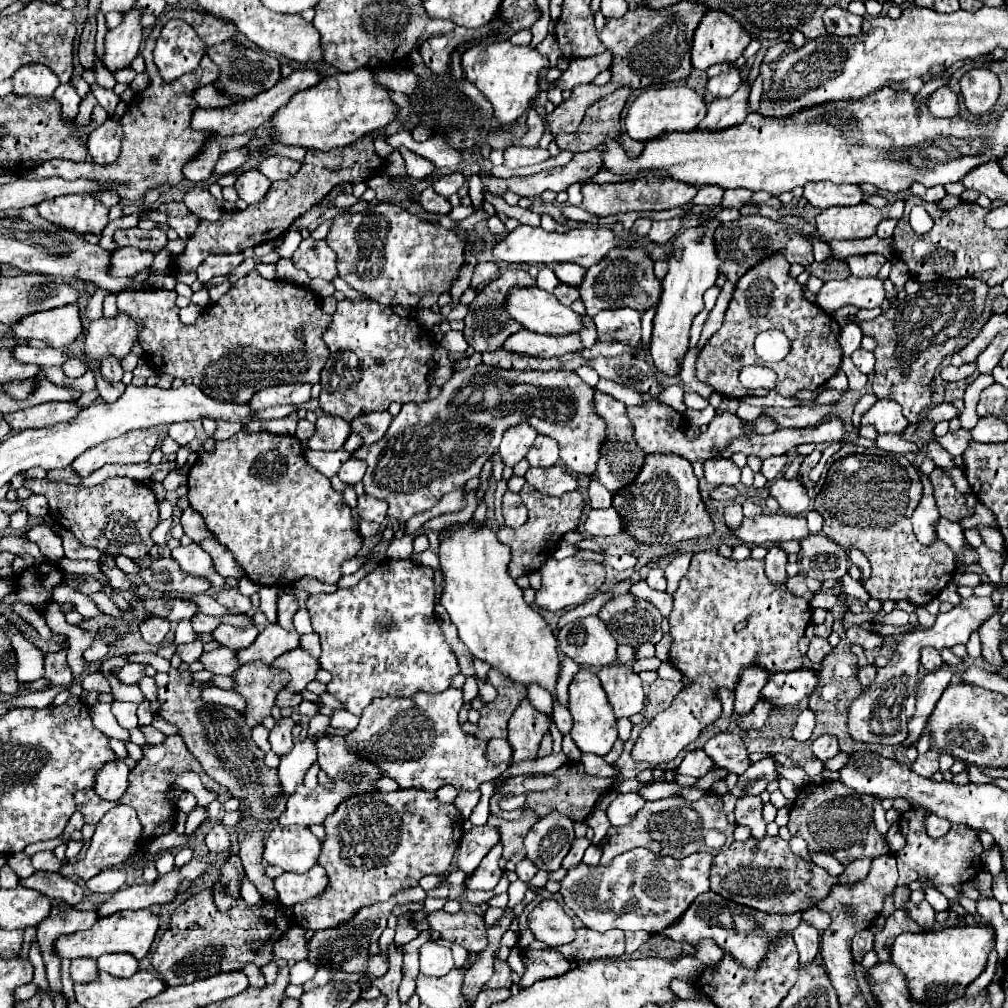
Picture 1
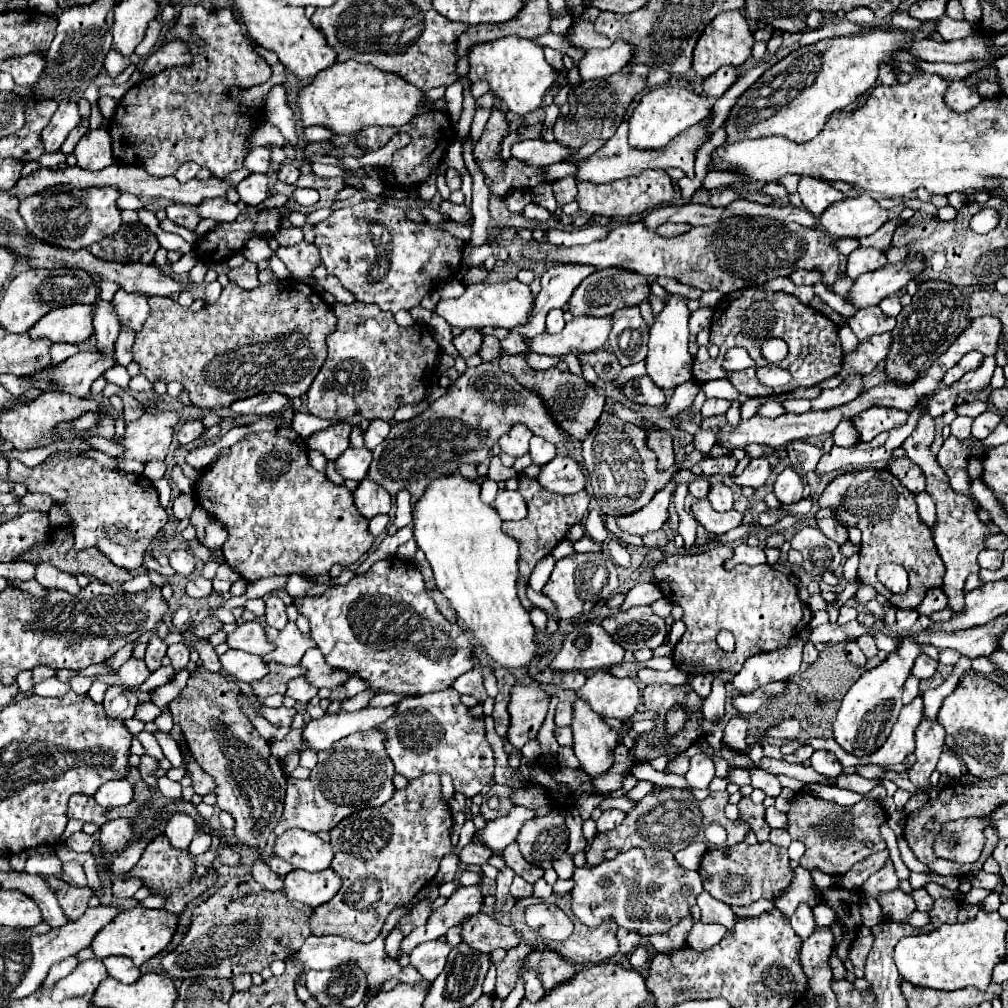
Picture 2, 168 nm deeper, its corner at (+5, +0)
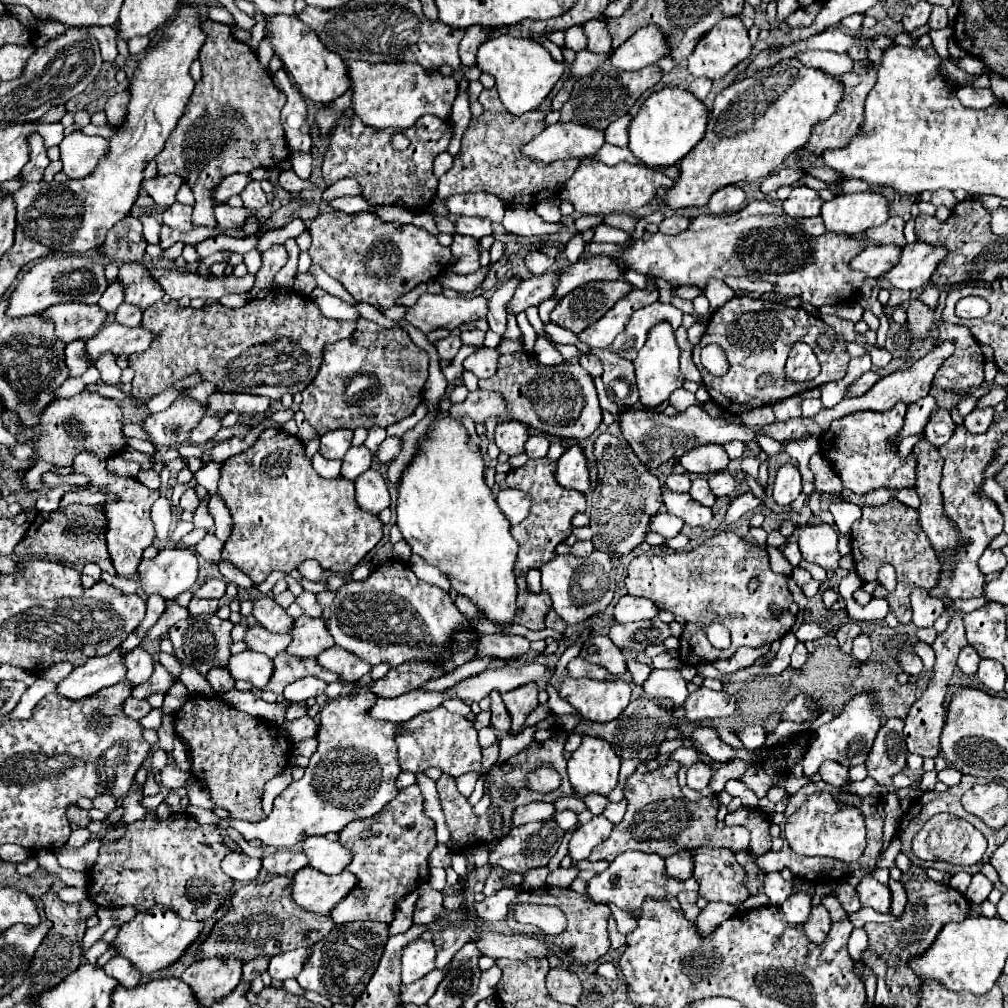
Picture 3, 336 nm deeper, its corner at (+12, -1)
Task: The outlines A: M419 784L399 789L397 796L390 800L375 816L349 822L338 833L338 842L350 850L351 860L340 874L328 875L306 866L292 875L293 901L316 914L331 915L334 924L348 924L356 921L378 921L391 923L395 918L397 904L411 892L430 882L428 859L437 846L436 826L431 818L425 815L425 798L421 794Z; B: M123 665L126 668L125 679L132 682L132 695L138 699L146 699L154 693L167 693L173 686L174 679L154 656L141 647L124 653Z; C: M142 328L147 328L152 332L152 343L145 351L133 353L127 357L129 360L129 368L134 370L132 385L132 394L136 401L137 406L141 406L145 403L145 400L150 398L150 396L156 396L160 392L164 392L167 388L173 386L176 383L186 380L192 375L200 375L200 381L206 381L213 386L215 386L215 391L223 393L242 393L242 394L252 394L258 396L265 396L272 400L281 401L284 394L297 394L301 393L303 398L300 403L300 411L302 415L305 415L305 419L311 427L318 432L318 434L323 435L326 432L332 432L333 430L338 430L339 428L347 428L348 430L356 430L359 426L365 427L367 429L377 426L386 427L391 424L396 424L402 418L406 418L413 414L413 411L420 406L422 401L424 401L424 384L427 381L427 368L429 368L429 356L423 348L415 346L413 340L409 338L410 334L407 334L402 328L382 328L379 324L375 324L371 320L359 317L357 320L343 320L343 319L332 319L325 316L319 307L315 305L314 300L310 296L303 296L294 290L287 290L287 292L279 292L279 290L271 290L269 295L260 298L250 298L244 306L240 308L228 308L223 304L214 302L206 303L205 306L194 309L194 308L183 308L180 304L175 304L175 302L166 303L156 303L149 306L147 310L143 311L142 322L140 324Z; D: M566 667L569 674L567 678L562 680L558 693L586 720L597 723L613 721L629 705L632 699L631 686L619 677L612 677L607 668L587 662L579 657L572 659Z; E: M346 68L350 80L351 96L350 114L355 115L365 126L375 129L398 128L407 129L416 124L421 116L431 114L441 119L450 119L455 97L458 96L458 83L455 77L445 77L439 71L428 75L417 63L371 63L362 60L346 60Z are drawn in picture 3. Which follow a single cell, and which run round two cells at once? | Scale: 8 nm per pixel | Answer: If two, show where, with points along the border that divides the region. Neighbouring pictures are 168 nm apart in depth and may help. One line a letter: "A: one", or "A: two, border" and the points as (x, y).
A: two, border (345, 869), (356, 877), (356, 882), (330, 909), (330, 914)
B: two, border (155, 659), (149, 677), (135, 686)
C: two, border (355, 321), (349, 336), (328, 343), (322, 349), (313, 379), (299, 392)
D: two, border (611, 676), (602, 680), (591, 677), (568, 677)
E: one

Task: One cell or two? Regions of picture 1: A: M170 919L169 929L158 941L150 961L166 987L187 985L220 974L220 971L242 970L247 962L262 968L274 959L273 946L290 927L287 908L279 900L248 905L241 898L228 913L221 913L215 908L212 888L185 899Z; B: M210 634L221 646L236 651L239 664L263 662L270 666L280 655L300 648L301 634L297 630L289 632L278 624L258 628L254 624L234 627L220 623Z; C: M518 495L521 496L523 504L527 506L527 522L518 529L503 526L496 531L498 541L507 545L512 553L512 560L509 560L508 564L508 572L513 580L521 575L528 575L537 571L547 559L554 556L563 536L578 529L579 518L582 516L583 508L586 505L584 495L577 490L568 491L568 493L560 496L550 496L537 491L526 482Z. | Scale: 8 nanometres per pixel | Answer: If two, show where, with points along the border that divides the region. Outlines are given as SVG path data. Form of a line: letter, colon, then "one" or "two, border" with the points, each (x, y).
A: one
B: two, border (261, 628), (251, 644), (236, 651)
C: one

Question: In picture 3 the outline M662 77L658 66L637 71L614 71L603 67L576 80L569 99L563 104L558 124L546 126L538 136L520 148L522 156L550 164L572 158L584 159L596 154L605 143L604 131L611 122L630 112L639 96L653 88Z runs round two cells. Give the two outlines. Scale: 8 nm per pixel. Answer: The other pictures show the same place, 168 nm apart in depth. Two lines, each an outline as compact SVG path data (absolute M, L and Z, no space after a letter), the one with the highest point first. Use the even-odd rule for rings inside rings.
M650 65L637 71L614 71L603 67L576 80L569 99L563 104L558 123L582 124L598 131L605 131L611 122L630 112L639 96L653 88L662 77L658 66Z
M558 123L546 126L538 136L523 145L520 152L531 160L550 164L572 158L588 158L596 154L604 143L604 131L582 124Z

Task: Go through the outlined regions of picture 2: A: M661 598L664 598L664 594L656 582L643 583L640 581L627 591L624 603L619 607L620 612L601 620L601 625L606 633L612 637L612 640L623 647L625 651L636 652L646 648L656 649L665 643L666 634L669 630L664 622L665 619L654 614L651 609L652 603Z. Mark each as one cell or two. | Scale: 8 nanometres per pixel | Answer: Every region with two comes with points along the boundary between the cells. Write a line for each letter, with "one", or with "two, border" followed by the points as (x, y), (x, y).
A: two, border (650, 606), (633, 606), (620, 612)

